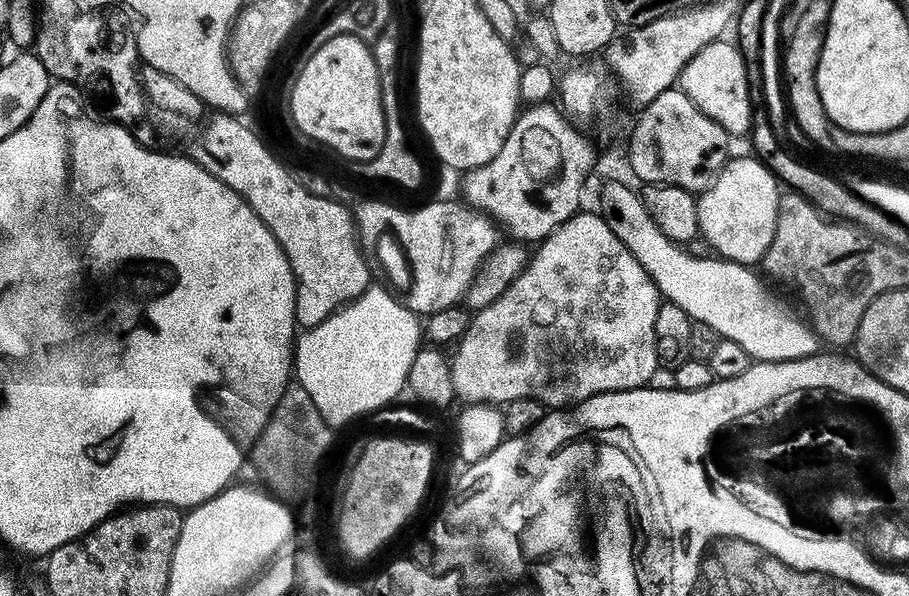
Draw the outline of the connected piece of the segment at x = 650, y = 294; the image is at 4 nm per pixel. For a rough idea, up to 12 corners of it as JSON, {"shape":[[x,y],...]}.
{"shape":[[601,215],[539,241],[451,357],[457,397],[645,387],[662,297]]}

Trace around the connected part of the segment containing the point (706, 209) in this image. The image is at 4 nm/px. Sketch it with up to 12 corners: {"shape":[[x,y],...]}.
{"shape":[[729,159],[699,193],[700,236],[756,266],[782,192],[759,159]]}

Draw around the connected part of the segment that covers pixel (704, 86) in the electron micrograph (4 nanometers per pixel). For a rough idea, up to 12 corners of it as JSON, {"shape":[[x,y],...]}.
{"shape":[[735,43],[703,48],[678,87],[729,137],[751,129],[746,62]]}

